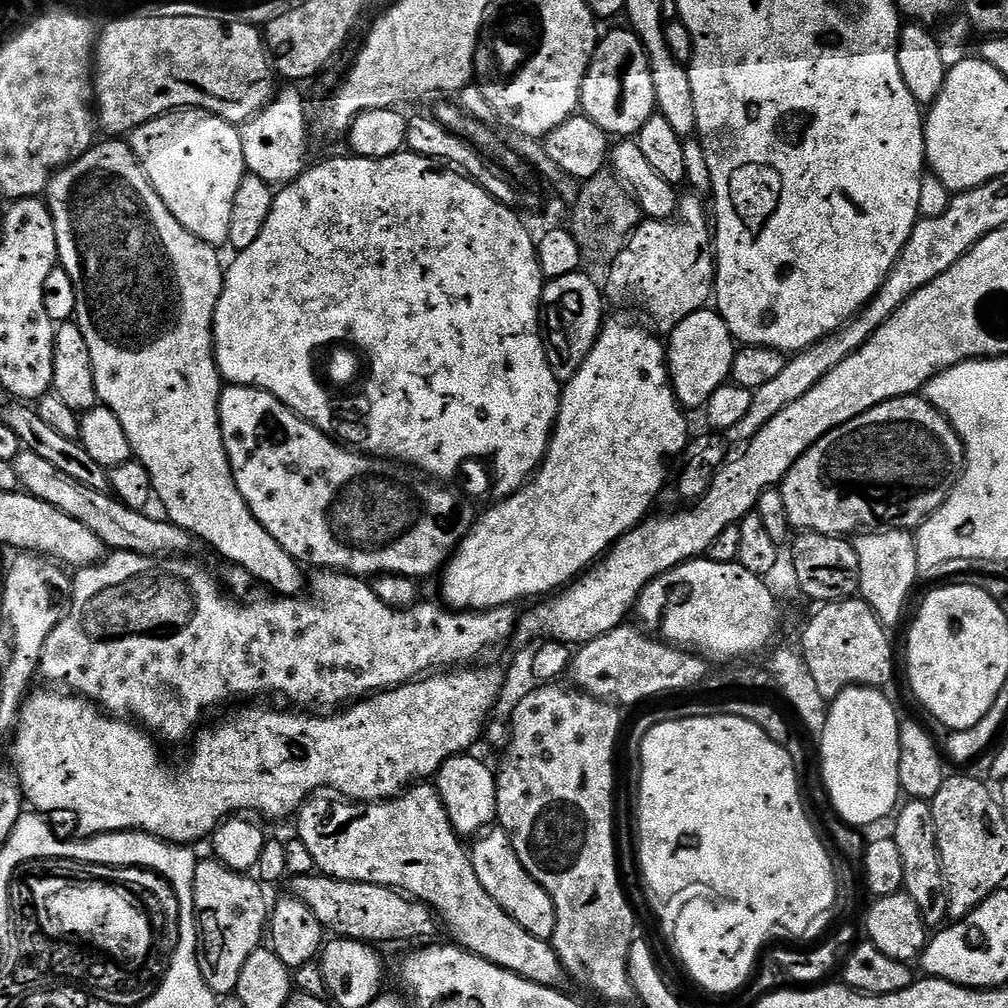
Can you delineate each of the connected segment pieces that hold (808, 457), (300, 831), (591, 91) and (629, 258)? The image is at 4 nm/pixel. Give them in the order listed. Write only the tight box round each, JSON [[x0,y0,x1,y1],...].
[[778,394,966,538],[295,782,566,988],[580,30,657,138],[606,194,716,334]]

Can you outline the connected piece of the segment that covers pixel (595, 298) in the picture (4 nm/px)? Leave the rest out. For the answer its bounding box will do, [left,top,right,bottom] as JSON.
[542,271,606,382]

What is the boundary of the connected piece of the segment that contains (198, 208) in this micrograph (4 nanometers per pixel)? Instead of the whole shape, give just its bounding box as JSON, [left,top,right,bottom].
[130,110,246,245]

